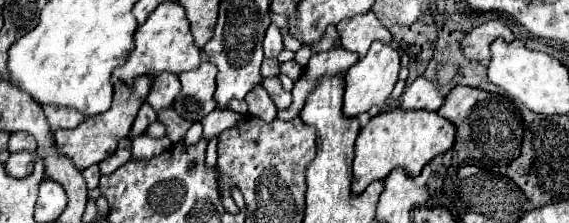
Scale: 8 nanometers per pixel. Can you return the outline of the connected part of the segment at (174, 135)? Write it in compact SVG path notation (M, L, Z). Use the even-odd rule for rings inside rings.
M173 108L159 112L159 122L161 120L163 120L163 124L167 124L167 136L173 140L173 144L181 142L185 138L187 130L191 128L191 122L181 118Z

